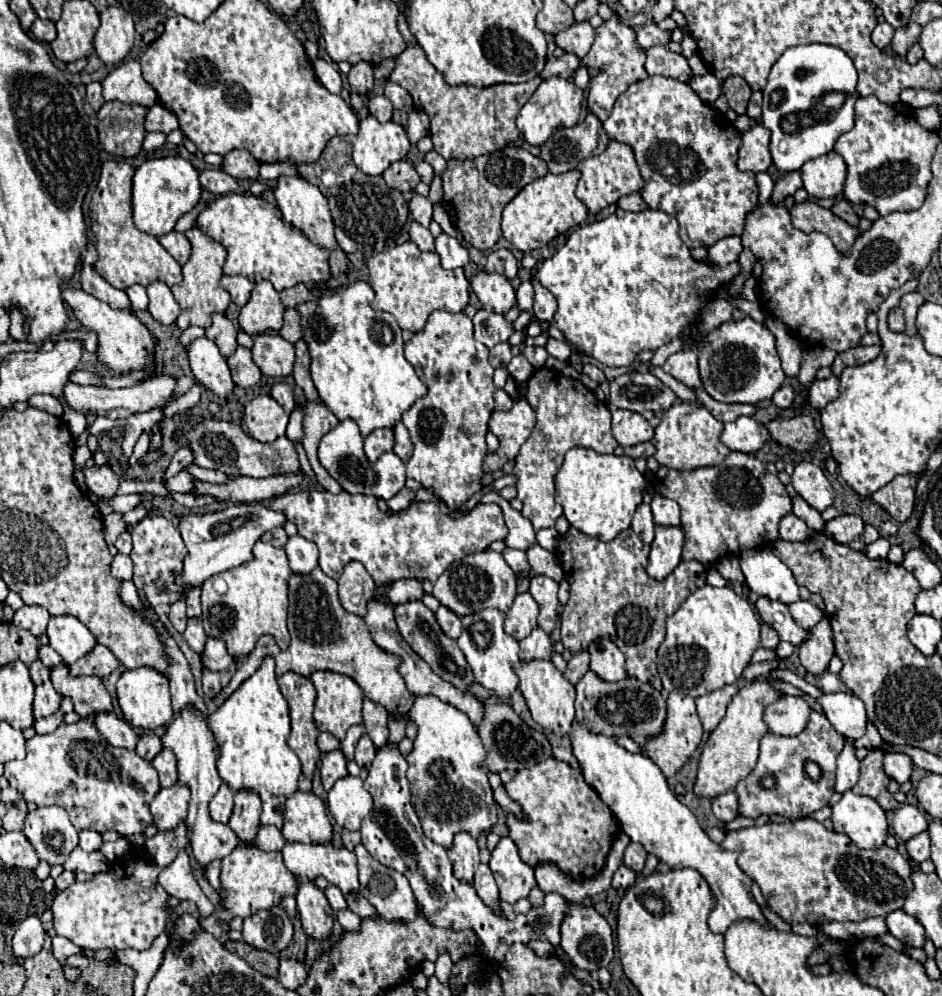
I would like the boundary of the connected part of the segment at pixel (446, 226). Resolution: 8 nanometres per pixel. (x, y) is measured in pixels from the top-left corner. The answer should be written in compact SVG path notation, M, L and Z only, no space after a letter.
M441 204L433 205L433 220L440 225L443 232L460 241L463 240L460 230L452 224L450 216L448 216L448 213Z

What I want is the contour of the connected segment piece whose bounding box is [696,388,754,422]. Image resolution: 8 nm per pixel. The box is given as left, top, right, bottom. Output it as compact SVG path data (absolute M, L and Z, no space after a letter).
M698 388L696 394L698 394L698 400L722 422L730 422L730 420L736 420L738 416L748 416L748 414L754 412L752 404L724 404L724 402L718 402L704 388Z

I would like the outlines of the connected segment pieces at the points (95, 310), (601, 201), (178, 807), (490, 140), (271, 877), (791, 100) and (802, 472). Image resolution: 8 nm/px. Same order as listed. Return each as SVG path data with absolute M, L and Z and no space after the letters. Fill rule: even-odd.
M62 286L62 288L64 288L64 300L72 308L80 324L98 334L98 360L102 366L116 370L120 374L128 374L140 368L152 368L156 374L160 374L160 368L150 360L150 354L152 354L150 348L156 344L156 340L150 334L150 330L130 310L114 310L80 288L78 290L70 286Z
M612 140L608 144L606 152L602 152L600 156L592 156L592 158L582 160L578 164L578 170L580 170L582 178L578 182L576 196L586 204L590 214L598 214L606 206L614 204L620 196L640 192L644 188L644 180L640 176L636 160L634 160L632 148L628 144L622 144L622 142L616 142L616 140Z
M178 782L158 792L154 804L150 804L150 812L154 816L154 826L158 828L158 832L176 830L178 824L186 820L188 800L190 800L190 790Z
M420 46L406 48L396 58L396 66L388 80L408 90L414 100L414 108L420 110L422 106L422 110L428 114L430 138L434 142L434 150L446 160L478 158L482 154L490 154L508 144L514 144L520 136L514 124L516 114L542 82L542 78L536 76L534 80L524 84L494 84L488 88L450 86L444 82L442 74L428 62Z
M240 844L232 850L232 854L222 858L220 880L222 880L222 888L224 888L222 890L224 892L224 896L222 896L224 910L214 910L214 914L200 920L200 926L204 930L212 932L216 938L228 930L228 924L234 916L246 918L246 916L252 916L254 912L258 912L260 908L270 910L272 906L278 906L284 896L294 896L298 892L298 882L296 882L294 874L284 866L282 854L264 852L258 846ZM218 920L222 920L222 922L218 922Z
M830 44L792 46L774 62L768 82L762 90L762 94L764 94L762 124L772 132L770 152L772 152L772 162L778 168L778 172L784 174L784 172L798 170L804 162L824 156L826 152L830 152L834 148L834 142L854 126L854 102L858 100L856 80L858 80L858 72L854 68L852 58L844 50L830 46ZM830 92L844 94L844 104L838 110L830 110L822 104L824 96Z
M804 460L796 464L794 474L792 474L792 486L802 496L812 508L816 510L826 510L834 502L834 490L828 478L824 476L822 468L814 466L812 462Z

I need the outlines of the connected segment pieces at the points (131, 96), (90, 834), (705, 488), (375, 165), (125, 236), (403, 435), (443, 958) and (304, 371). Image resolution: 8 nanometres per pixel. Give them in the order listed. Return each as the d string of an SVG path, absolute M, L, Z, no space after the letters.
M136 60L122 62L104 78L102 96L106 102L118 100L122 104L140 104L146 108L158 104L158 94L142 78L140 64Z
M80 830L80 848L86 852L96 852L102 846L102 836L94 830Z
M730 452L720 466L692 472L660 466L652 478L652 488L680 506L684 550L682 560L698 560L704 566L726 556L738 556L742 548L768 548L778 538L778 522L792 512L792 500L778 476L770 474L756 456Z
M374 116L360 120L360 132L352 146L352 158L356 158L356 168L364 174L378 176L390 164L406 158L410 140L404 128L396 122L380 124Z
M110 160L104 162L98 186L92 194L90 202L90 220L92 232L96 234L96 250L98 262L96 272L108 280L114 288L130 288L132 284L148 286L156 280L164 282L166 286L174 286L182 282L182 268L180 264L162 248L156 236L140 232L132 222L132 176L134 168L124 160Z
M398 422L394 426L394 436L396 436L396 444L394 444L394 454L402 460L408 462L412 456L412 442L410 442L410 434L406 430L406 426L402 422Z
M448 952L440 954L438 960L436 960L436 978L438 978L438 980L448 980L450 970L452 970L452 964L454 964L454 962L450 960L450 954L448 954Z
M298 340L296 344L296 364L294 364L294 380L296 384L304 390L304 396L310 400L310 402L316 402L316 404L322 404L320 396L318 396L318 390L310 378L310 352L308 352L308 344L304 340Z

